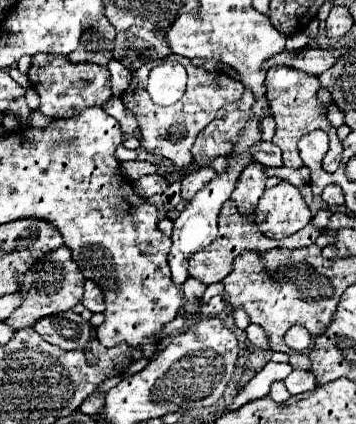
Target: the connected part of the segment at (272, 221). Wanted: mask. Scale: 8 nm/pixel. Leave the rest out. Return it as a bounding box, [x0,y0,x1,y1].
[254,182,312,240]

